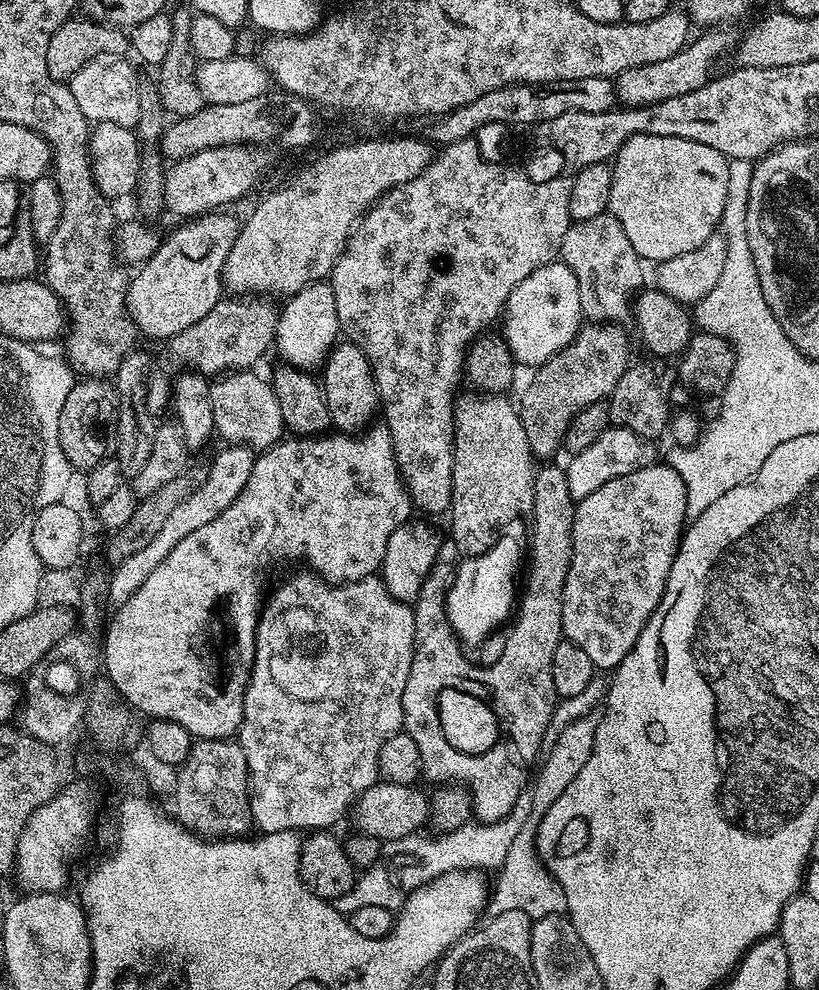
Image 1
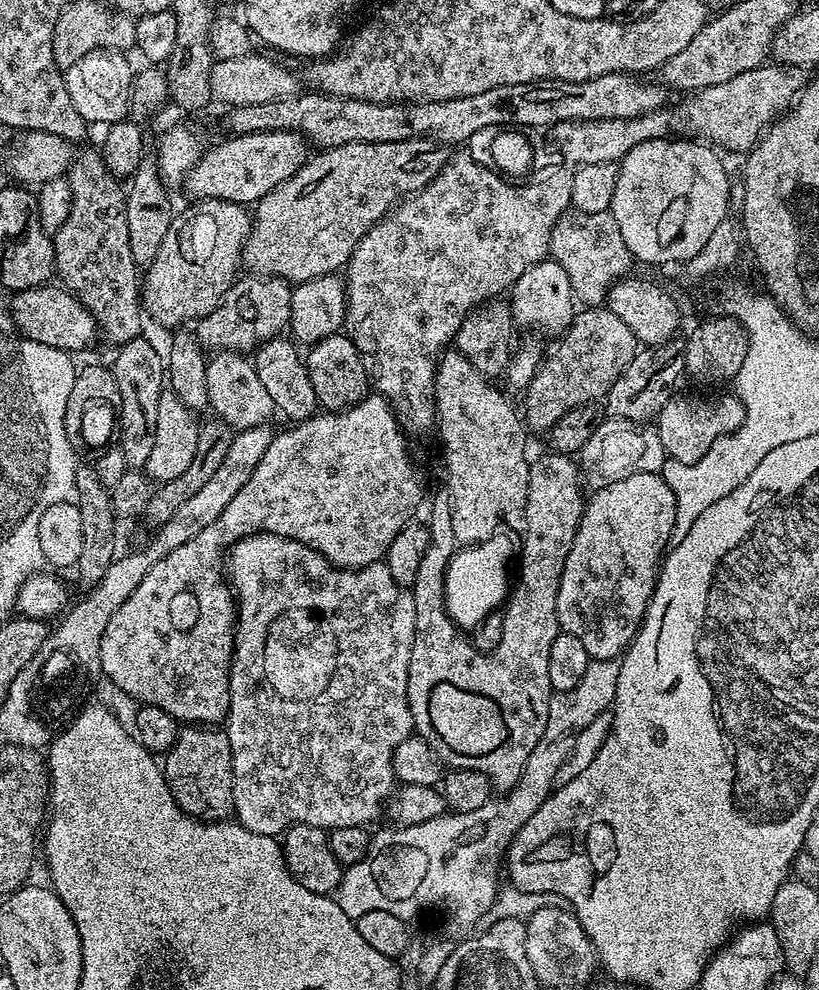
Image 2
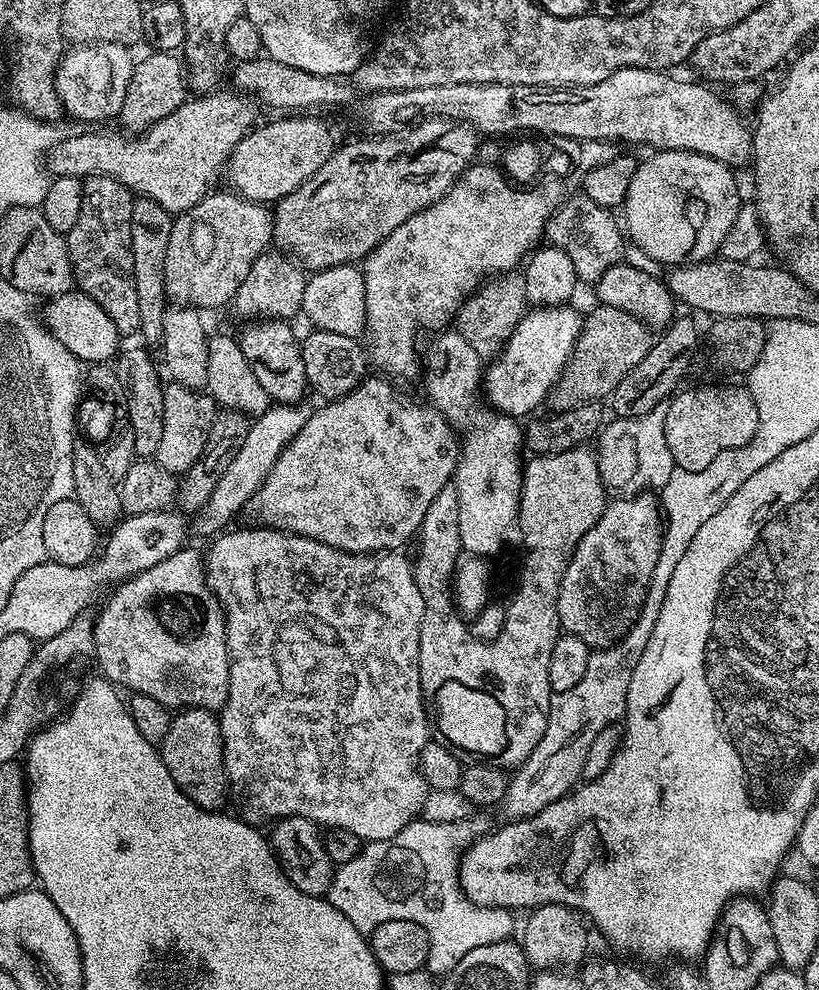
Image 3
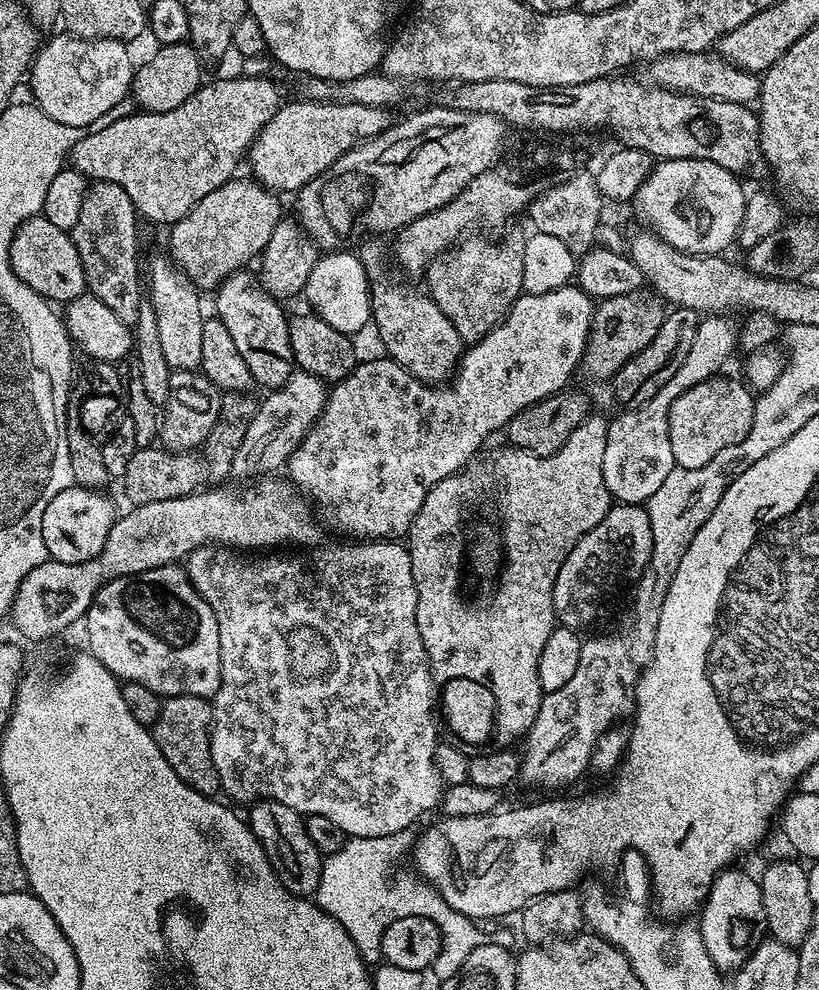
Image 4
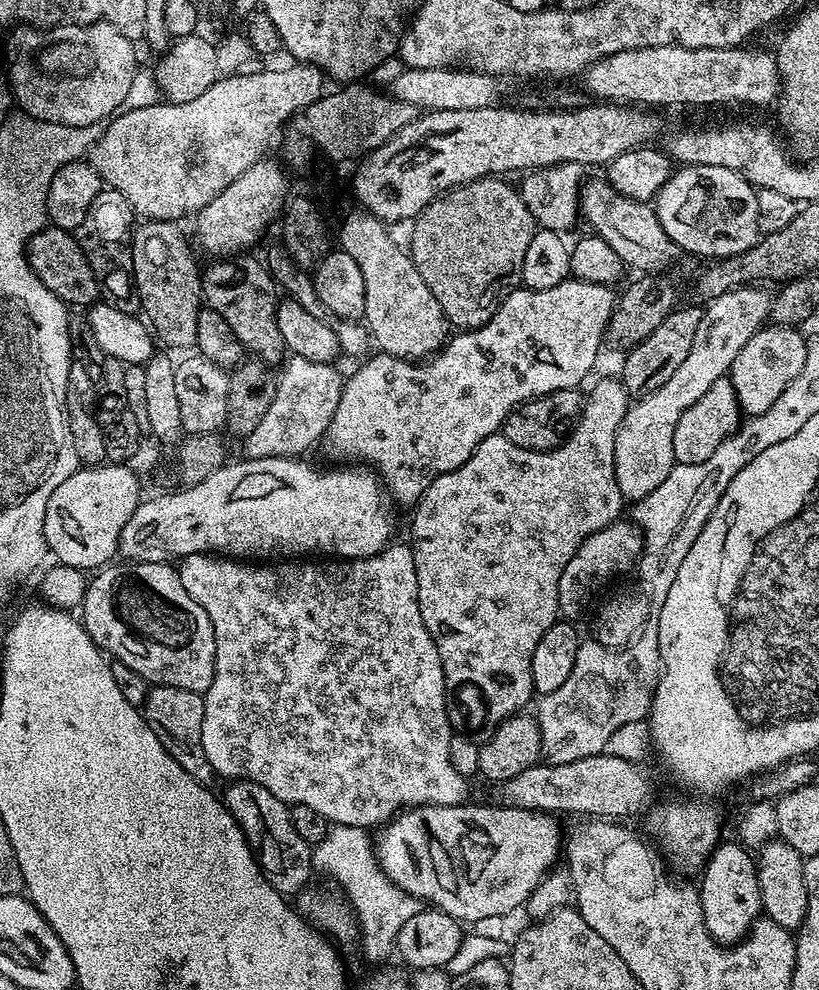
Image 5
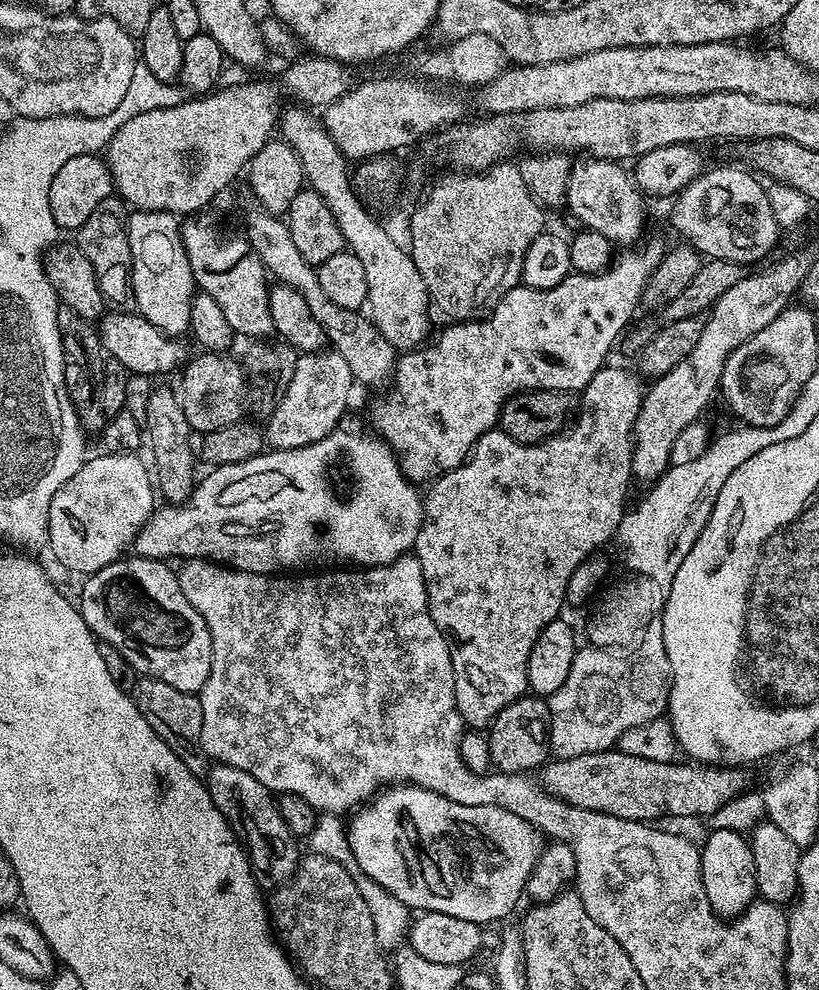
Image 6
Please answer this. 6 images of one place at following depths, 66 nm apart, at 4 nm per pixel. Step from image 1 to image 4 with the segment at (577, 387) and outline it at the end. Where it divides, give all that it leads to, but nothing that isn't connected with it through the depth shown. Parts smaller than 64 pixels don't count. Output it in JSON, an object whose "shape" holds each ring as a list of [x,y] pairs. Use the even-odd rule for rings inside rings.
{"shape":[[[633,294],[630,296],[615,296],[599,301],[592,313],[592,326],[588,335],[588,345],[582,361],[583,371],[604,380],[615,377],[616,371],[634,354],[646,350],[650,342],[654,342],[654,334],[662,327],[666,315],[666,304],[656,294]]]}

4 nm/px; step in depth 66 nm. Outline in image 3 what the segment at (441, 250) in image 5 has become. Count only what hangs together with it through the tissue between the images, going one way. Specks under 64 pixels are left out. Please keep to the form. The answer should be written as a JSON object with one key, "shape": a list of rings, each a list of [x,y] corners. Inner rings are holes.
{"shape":[[[513,270],[485,279],[480,287],[457,309],[454,328],[474,346],[481,358],[492,358],[508,343],[510,334],[526,311],[524,277]]]}

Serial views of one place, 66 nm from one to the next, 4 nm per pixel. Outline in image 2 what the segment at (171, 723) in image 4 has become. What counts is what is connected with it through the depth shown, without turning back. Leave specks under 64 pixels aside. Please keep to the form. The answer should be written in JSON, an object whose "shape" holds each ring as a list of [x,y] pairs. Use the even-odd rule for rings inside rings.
{"shape":[[[216,726],[181,727],[174,746],[163,753],[162,767],[178,806],[186,814],[209,822],[224,822],[233,815],[234,770],[227,731]]]}

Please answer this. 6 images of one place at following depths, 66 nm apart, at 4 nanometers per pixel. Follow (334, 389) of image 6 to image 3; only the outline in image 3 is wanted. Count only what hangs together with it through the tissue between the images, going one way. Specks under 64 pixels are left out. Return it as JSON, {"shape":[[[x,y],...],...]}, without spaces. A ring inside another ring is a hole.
{"shape":[[[300,402],[269,406],[265,412],[261,412],[249,423],[246,438],[240,441],[240,449],[230,458],[230,466],[222,470],[222,478],[218,478],[214,490],[195,513],[198,535],[211,537],[231,525],[228,523],[231,522],[232,516],[236,515],[240,508],[242,510],[252,499],[252,495],[260,488],[260,483],[268,476],[278,454],[282,454],[282,450],[294,439],[298,430],[306,426],[310,412],[309,409],[304,409],[304,406]]]}

